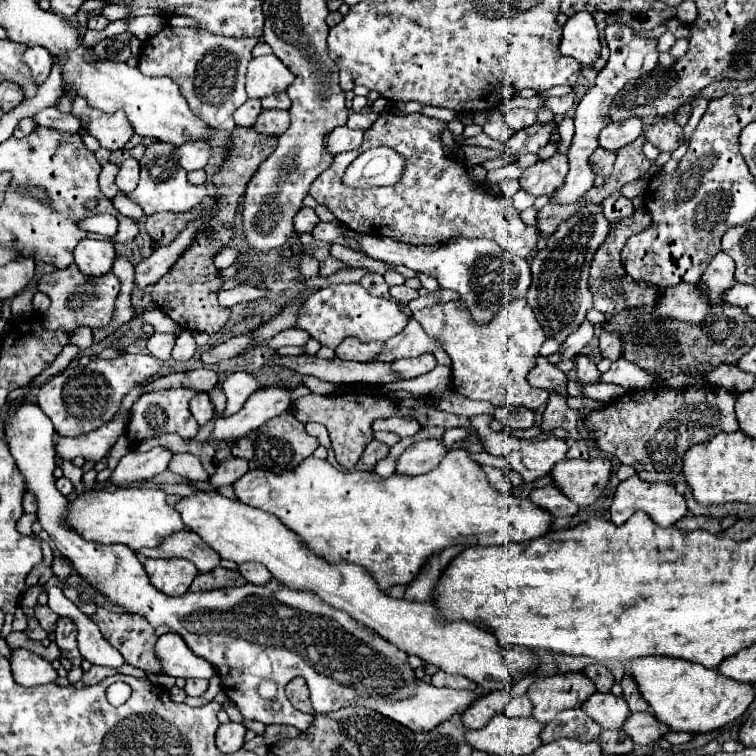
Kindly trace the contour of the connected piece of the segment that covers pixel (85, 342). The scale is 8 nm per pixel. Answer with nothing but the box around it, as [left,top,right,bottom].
[70,327,92,349]

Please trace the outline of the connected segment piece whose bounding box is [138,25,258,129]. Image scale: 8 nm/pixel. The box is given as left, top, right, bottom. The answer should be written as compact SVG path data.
M166 25L154 37L150 37L140 53L138 69L152 77L170 77L178 83L180 91L192 101L192 111L200 115L214 129L234 129L236 123L232 113L248 99L244 91L244 75L250 51L258 39L232 39L214 35L208 31L198 31L194 27L170 27Z

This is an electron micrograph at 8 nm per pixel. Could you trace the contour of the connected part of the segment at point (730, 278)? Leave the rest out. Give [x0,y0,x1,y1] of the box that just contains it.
[696,251,736,307]

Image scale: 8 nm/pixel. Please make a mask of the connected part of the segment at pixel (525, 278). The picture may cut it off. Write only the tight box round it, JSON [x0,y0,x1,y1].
[356,235,530,327]

